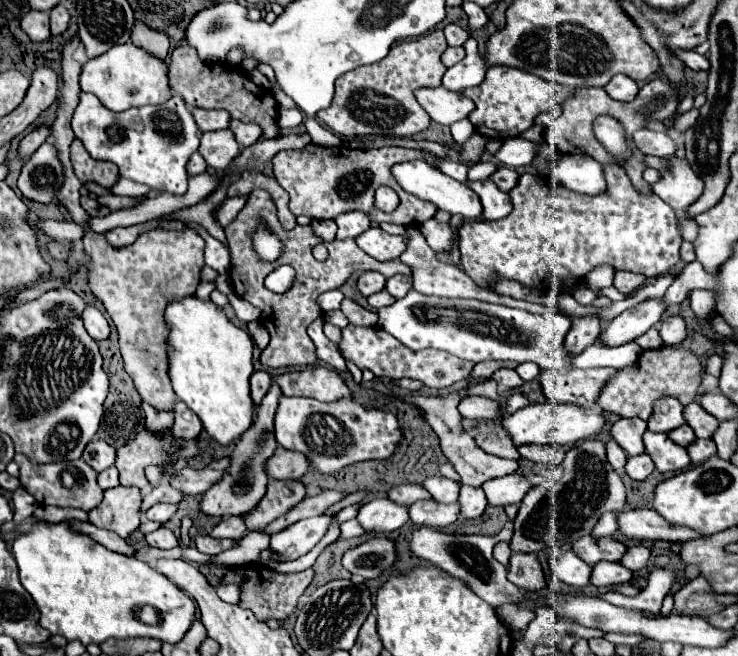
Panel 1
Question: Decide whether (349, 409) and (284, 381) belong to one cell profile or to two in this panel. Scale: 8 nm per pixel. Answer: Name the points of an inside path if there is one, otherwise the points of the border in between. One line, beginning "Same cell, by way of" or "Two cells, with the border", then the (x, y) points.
Two cells, with the border (281, 396), (311, 397), (317, 399), (318, 401), (325, 402), (337, 401), (342, 397), (351, 396)

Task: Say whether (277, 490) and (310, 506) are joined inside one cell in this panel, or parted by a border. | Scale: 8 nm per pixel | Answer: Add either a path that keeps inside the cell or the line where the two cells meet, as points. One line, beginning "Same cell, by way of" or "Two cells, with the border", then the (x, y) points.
Two cells, with the border (264, 532), (270, 523), (287, 515), (288, 511), (291, 511), (300, 501), (307, 497)

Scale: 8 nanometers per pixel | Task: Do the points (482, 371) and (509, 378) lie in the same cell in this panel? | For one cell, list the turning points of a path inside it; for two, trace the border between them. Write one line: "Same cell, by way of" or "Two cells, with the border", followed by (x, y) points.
Two cells, with the border (493, 378), (492, 375), (498, 369), (515, 369)

